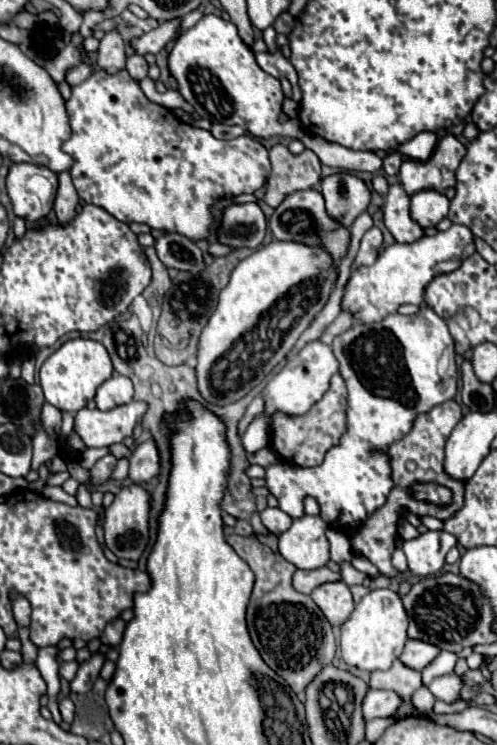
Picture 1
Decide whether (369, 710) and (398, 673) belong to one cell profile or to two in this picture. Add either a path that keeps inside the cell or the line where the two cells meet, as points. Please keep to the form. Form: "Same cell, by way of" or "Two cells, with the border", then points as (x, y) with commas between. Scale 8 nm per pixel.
Two cells, with the border (370, 689), (381, 689), (397, 692), (397, 694), (401, 696), (401, 698), (403, 699), (403, 705), (395, 714)

